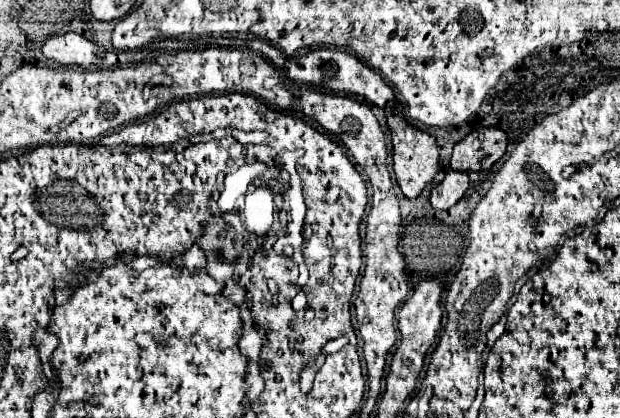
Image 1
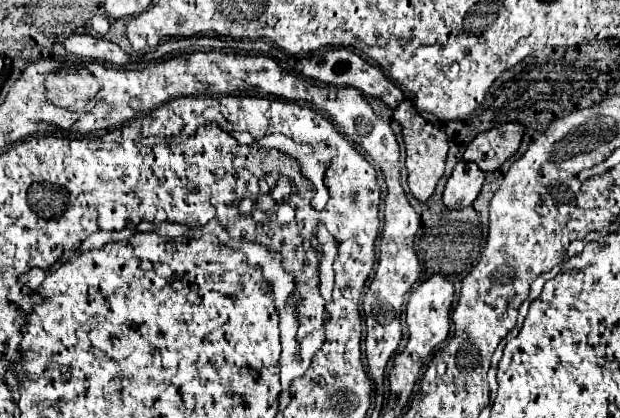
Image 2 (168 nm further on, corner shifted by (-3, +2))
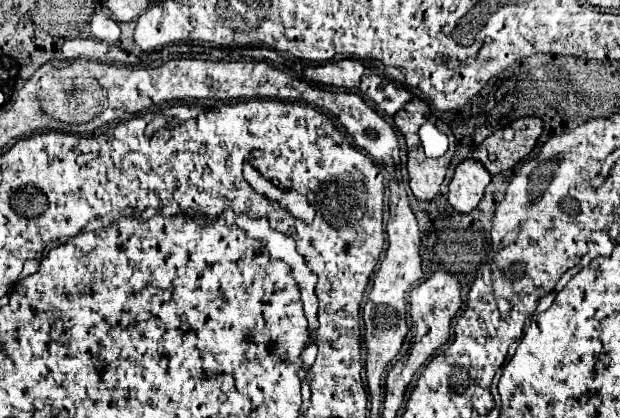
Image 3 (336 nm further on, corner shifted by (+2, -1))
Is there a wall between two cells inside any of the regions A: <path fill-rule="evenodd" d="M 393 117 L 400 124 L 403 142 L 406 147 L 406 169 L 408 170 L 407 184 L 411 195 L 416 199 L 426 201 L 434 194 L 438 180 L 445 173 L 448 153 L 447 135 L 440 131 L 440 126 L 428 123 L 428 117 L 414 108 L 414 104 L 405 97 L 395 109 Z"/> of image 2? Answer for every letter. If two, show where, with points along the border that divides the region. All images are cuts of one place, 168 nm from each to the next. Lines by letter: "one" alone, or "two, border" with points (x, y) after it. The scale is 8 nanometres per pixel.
A: one

